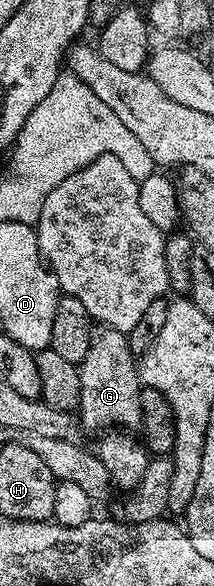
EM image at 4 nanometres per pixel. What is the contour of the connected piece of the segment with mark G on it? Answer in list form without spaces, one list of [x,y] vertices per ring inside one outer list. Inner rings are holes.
[[[94,323],[87,358],[77,369],[81,383],[80,427],[87,433],[102,430],[133,430],[141,422],[141,374],[138,361],[124,332],[109,325]]]

